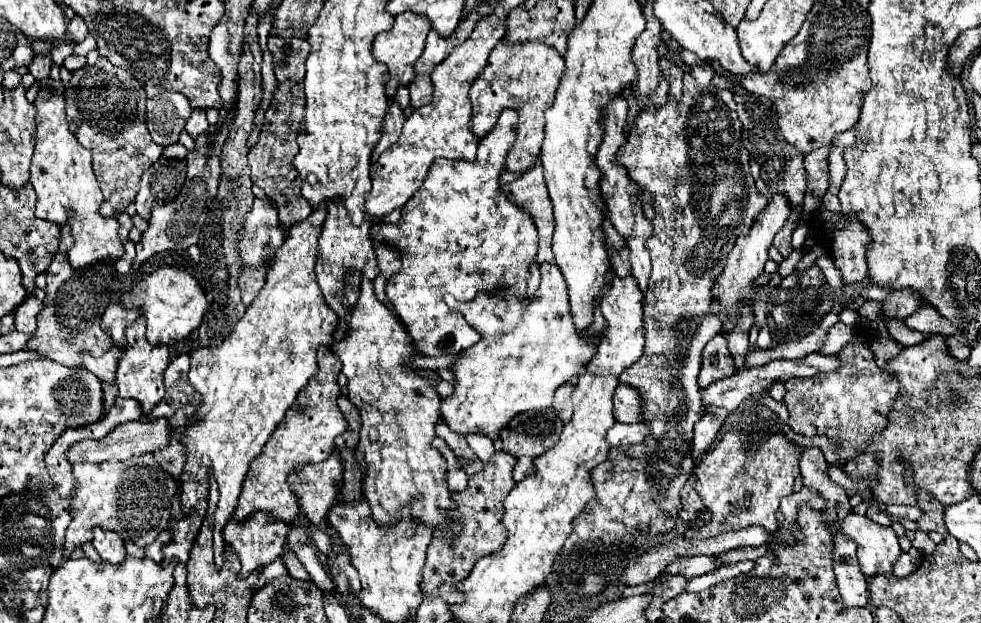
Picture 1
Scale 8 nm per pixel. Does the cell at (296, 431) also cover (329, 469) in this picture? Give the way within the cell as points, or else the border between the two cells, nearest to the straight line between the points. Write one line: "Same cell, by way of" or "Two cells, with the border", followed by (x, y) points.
Two cells, with the border (301, 515), (299, 502), (295, 495), (293, 495), (292, 486), (288, 484), (288, 476), (295, 469), (301, 468), (307, 463), (325, 460), (336, 448)

